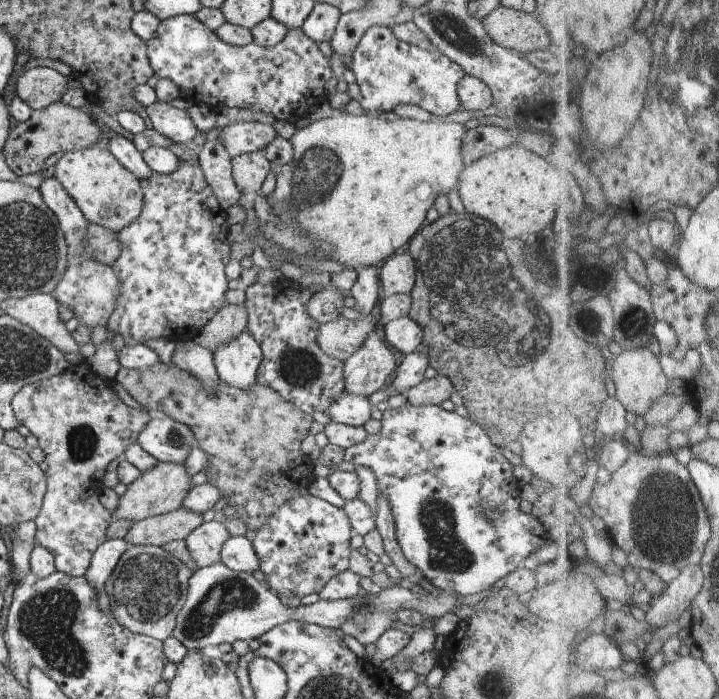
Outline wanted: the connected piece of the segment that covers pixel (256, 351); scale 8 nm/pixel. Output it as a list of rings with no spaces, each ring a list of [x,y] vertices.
[[[246,328],[236,338],[220,343],[212,352],[220,380],[239,390],[251,388],[257,382],[258,367],[262,362],[259,342]]]

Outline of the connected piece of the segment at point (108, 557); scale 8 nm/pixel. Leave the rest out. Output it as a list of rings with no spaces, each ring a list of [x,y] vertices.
[[[108,539],[96,549],[84,576],[94,590],[105,590],[104,583],[114,572],[118,559],[128,547],[129,545],[124,539]]]

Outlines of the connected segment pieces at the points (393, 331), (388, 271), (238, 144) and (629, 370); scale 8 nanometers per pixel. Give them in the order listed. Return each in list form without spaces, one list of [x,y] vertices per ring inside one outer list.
[[[410,316],[387,322],[384,332],[386,342],[402,354],[414,353],[423,345],[423,330]]]
[[[408,250],[401,254],[394,253],[381,267],[379,284],[387,295],[408,295],[414,288],[416,271],[415,261]]]
[[[234,118],[228,126],[221,128],[219,132],[221,145],[231,158],[264,150],[265,146],[272,142],[276,135],[277,132],[272,125],[260,122],[237,121]]]
[[[641,348],[624,353],[613,358],[614,382],[622,402],[634,413],[646,416],[654,408],[654,405],[670,390],[670,378],[668,371],[662,366],[661,354],[654,350]]]

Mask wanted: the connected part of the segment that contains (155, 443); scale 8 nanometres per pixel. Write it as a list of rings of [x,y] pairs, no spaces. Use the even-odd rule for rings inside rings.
[[[173,418],[152,419],[141,429],[138,444],[159,462],[184,465],[190,451],[196,446],[192,429]]]

